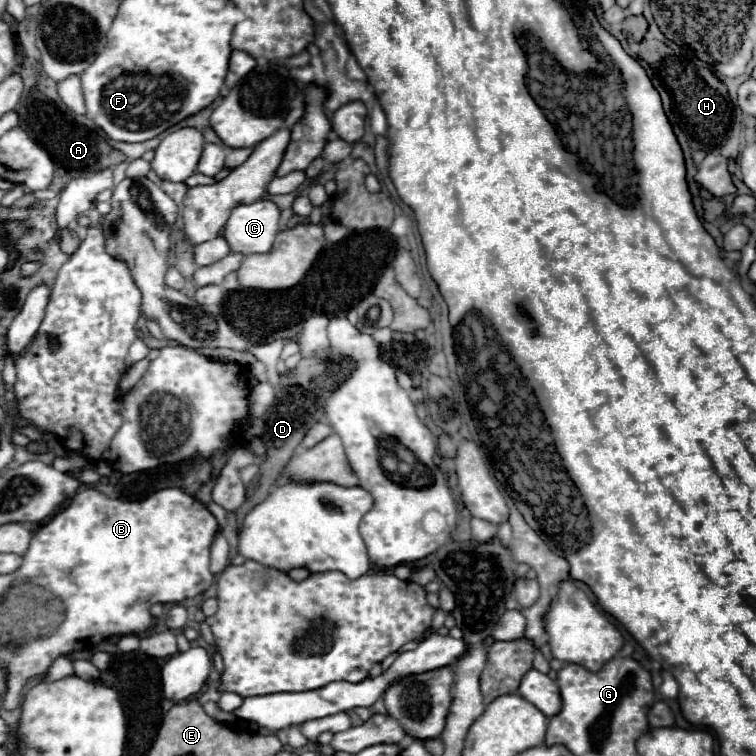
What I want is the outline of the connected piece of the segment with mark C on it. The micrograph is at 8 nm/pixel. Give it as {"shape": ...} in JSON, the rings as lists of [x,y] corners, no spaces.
{"shape":[[[271,199],[239,205],[223,229],[223,237],[235,253],[265,253],[279,233],[279,207]]]}

